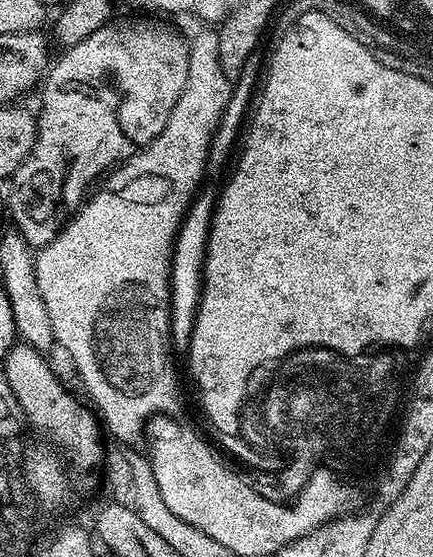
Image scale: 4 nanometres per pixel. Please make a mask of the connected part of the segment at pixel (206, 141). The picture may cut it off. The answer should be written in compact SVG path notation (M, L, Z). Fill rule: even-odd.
M202 29L205 30L189 41L187 83L183 87L181 104L173 108L171 119L167 119L167 127L144 146L146 149L142 153L141 150L134 152L130 160L118 164L100 182L101 190L94 197L92 194L69 218L61 234L35 253L39 295L43 295L43 303L47 303L47 312L51 314L54 342L69 352L89 392L88 400L95 406L108 436L134 447L141 445L151 418L172 414L177 405L177 373L169 362L173 246L177 230L202 188L203 183L197 177L207 170L208 149L213 145L221 116L233 94L233 85L227 75L223 75L219 63L217 29Z

